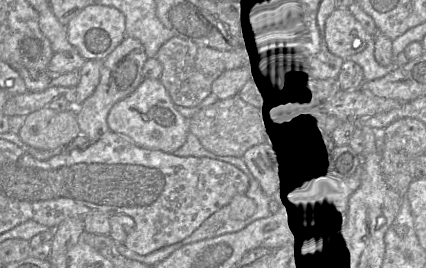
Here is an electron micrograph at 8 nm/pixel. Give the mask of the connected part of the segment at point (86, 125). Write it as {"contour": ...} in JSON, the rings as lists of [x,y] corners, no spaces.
{"contour":[[[126,36],[102,61],[99,84],[94,92],[77,107],[76,113],[80,134],[86,135],[91,143],[96,142],[109,131],[107,116],[113,105],[133,93],[144,79],[143,66],[147,59],[142,43],[136,38]]]}

